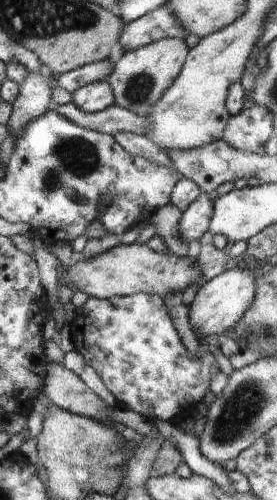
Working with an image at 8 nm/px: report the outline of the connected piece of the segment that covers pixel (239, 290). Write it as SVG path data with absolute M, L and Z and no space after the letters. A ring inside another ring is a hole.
M228 269L213 279L206 280L197 289L194 302L189 307L189 321L197 327L206 340L213 340L226 331L234 331L255 302L258 279L250 269Z

